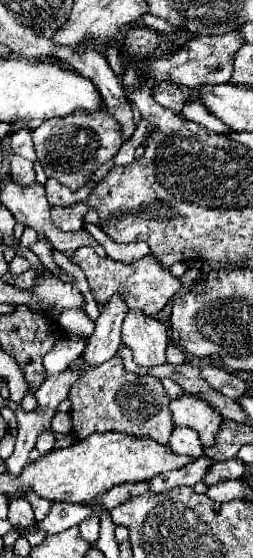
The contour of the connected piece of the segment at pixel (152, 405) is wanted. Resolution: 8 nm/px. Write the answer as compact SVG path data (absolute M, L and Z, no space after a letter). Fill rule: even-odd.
M118 356L110 358L98 368L86 370L70 388L68 398L72 400L70 416L74 424L74 436L78 440L84 440L94 432L122 432L132 434L134 438L152 438L164 446L170 442L170 402L162 382L152 376L136 376L126 372Z

